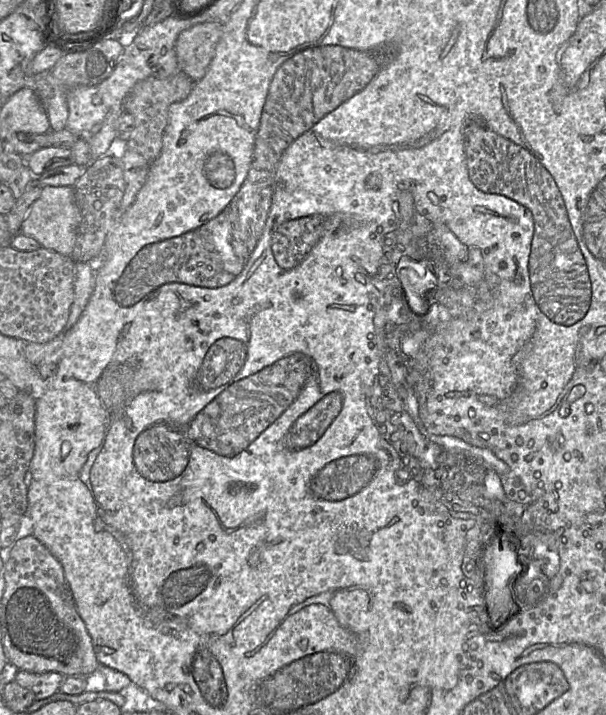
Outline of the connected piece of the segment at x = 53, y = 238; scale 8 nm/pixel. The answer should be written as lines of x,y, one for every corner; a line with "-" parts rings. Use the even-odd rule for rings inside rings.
45,186
22,222
20,233
34,238
42,248
70,256
76,243
80,222
81,214
75,200
74,187

